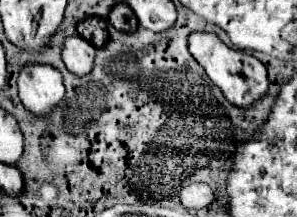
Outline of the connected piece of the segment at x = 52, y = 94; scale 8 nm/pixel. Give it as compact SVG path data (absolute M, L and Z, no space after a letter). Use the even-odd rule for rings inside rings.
M27 63L17 77L19 97L25 109L45 117L63 99L65 87L61 73L53 65Z

